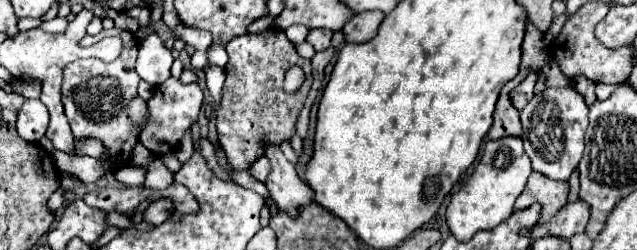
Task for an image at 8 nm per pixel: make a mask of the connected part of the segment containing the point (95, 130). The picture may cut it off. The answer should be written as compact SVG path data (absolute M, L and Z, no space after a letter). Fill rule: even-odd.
M111 28L111 30L103 29L95 36L86 34L80 45L83 47L93 45L106 36L119 36L123 40L123 52L119 54L119 58L109 64L95 60L95 58L77 60L77 62L67 64L63 68L61 100L63 100L65 116L71 124L73 136L89 136L89 138L101 140L105 146L105 152L99 156L99 162L105 168L111 168L115 164L125 166L131 162L133 148L137 144L137 136L149 124L149 114L147 114L145 122L141 122L141 124L135 124L127 116L127 106L137 96L137 84L141 80L135 72L135 58L137 58L137 50L139 50L137 38L131 32Z

